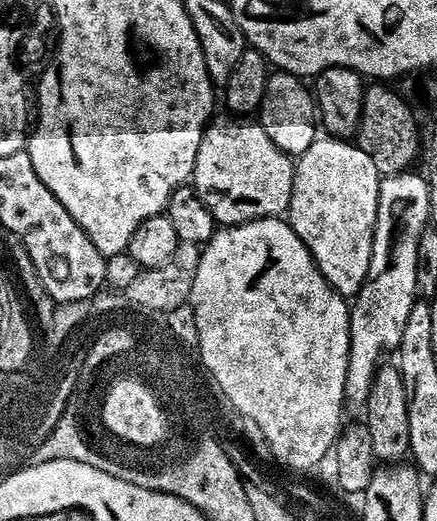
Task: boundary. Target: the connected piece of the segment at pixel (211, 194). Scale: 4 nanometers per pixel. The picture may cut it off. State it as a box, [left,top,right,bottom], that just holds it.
[191,119,297,227]

